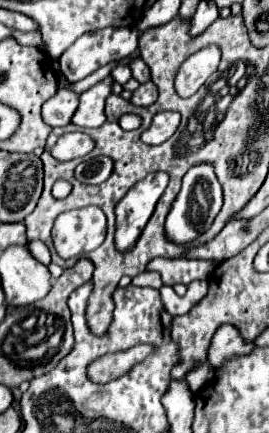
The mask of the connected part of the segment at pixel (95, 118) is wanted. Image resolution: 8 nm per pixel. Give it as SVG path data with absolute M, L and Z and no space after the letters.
M107 77L101 83L93 85L91 89L81 93L81 103L79 109L75 111L71 123L75 123L77 127L101 127L101 123L105 121L105 99L111 93L111 83L113 79Z

